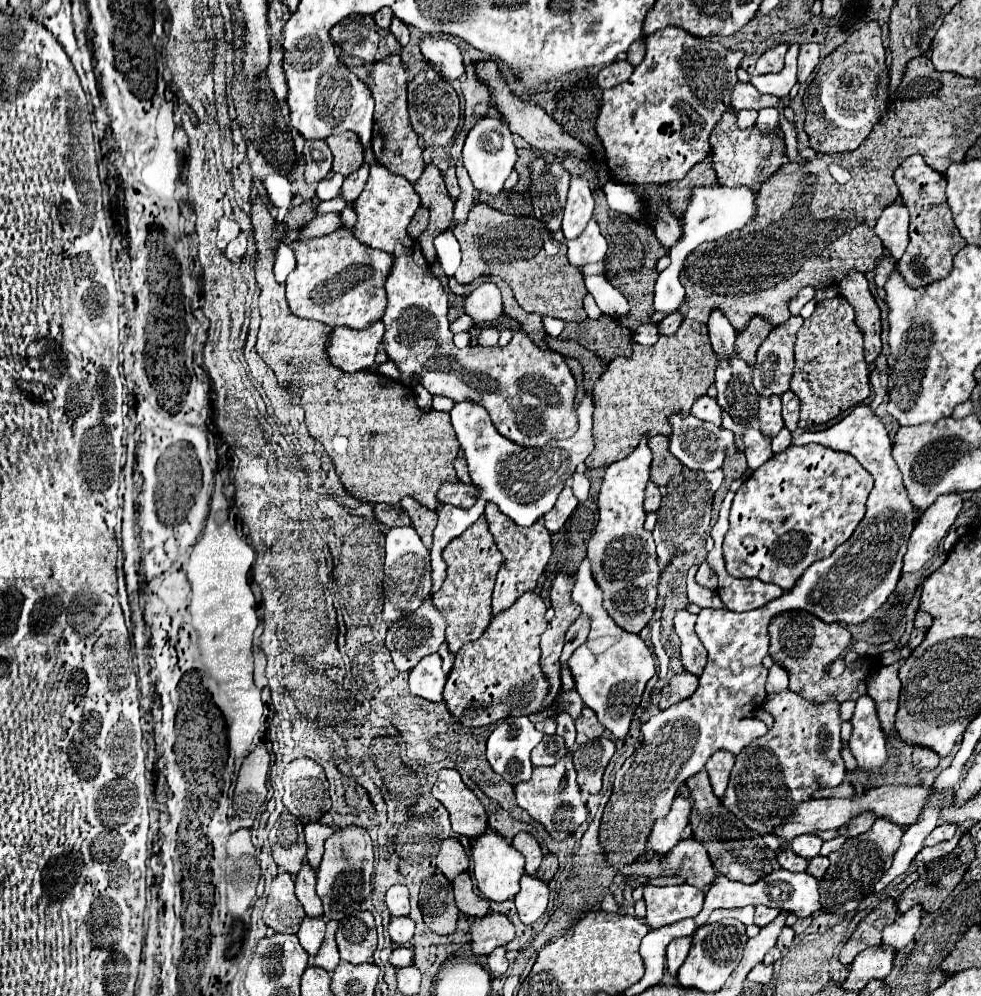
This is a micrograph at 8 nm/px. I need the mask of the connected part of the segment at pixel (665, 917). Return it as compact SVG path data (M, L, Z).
M671 885L671 887L645 887L643 891L647 903L645 925L649 929L659 929L677 923L687 917L695 917L703 907L705 893L693 885Z

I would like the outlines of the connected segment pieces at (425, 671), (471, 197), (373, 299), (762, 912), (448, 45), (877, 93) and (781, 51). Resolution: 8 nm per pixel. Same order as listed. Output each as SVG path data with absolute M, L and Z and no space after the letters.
M437 653L419 661L415 669L409 671L409 691L427 701L441 703L445 687L445 673L441 669L441 657Z
M461 157L453 159L455 167L457 167L457 179L459 179L459 187L461 187L461 193L455 201L455 213L453 213L453 223L465 223L467 221L467 213L469 209L473 207L473 201L475 201L475 187L471 185L471 179L461 163Z
M337 229L329 235L307 241L293 241L289 247L295 253L297 265L287 277L287 303L297 317L321 321L329 327L345 325L351 329L365 329L383 317L387 305L385 279L391 269L391 255L363 245L355 239L355 235L349 229Z
M757 905L755 907L755 925L759 925L759 927L765 927L765 925L769 925L777 915L779 915L781 911L779 909L771 909L771 907L765 907L765 905Z
M423 37L419 41L419 49L423 57L447 79L459 79L465 75L465 63L457 49L457 45L449 39L437 37Z
M865 23L821 61L815 79L805 89L805 133L809 135L809 147L815 153L843 153L857 149L885 113L889 99L887 85L889 73L885 67L881 27L879 23Z
M775 45L769 51L765 51L759 61L757 61L757 73L759 75L767 75L767 73L779 73L783 69L783 57L787 53L787 45Z

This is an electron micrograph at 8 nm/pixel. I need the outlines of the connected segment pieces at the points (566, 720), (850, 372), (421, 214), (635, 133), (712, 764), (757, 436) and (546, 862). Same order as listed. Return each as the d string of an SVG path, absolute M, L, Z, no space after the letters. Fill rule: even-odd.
M559 713L557 715L557 733L563 735L565 745L567 745L567 755L563 759L559 759L553 767L533 767L533 775L529 781L517 783L515 785L515 797L517 797L517 805L521 809L525 809L537 823L541 823L545 827L545 831L553 837L553 839L565 839L569 835L573 835L573 831L587 821L587 809L585 803L581 799L581 791L577 787L577 773L573 769L571 763L571 745L575 743L575 725L571 715L567 713Z
M833 297L821 301L813 315L805 319L797 333L797 343L795 343L795 373L791 379L791 391L799 397L801 401L801 417L799 417L799 427L815 427L823 425L843 411L859 405L863 399L869 395L869 369L863 359L863 335L855 325L855 311L849 307L849 303L843 297Z
M419 207L419 211L415 211L415 215L413 215L411 223L409 223L407 233L409 233L413 239L417 239L417 237L427 229L427 219L429 219L429 211L423 209L423 207Z
M667 27L645 39L645 59L633 69L631 79L603 91L603 103L595 121L595 131L603 143L609 175L629 185L667 185L681 181L685 173L709 155L709 135L721 113L729 107L731 89L737 83L741 51L729 51L721 43L693 37L683 29Z
M717 751L709 757L709 761L705 763L707 771L709 771L709 779L713 785L715 795L721 799L725 789L727 789L727 781L729 781L729 773L733 769L735 757L729 751Z
M747 429L745 431L745 455L749 469L757 469L763 461L767 461L773 451L771 451L771 439L767 439L759 429Z
M547 853L545 857L543 857L543 863L541 863L541 869L535 873L541 881L551 881L551 877L555 875L555 871L557 871L557 855L553 855L553 853Z

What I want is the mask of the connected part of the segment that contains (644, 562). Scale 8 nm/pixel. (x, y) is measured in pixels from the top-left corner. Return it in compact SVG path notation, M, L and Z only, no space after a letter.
M645 435L629 457L607 467L597 499L599 523L587 549L593 577L603 591L603 607L609 611L613 621L629 633L639 633L651 621L661 573L657 567L653 535L643 529L643 497L649 481L649 465L651 449L647 447Z

